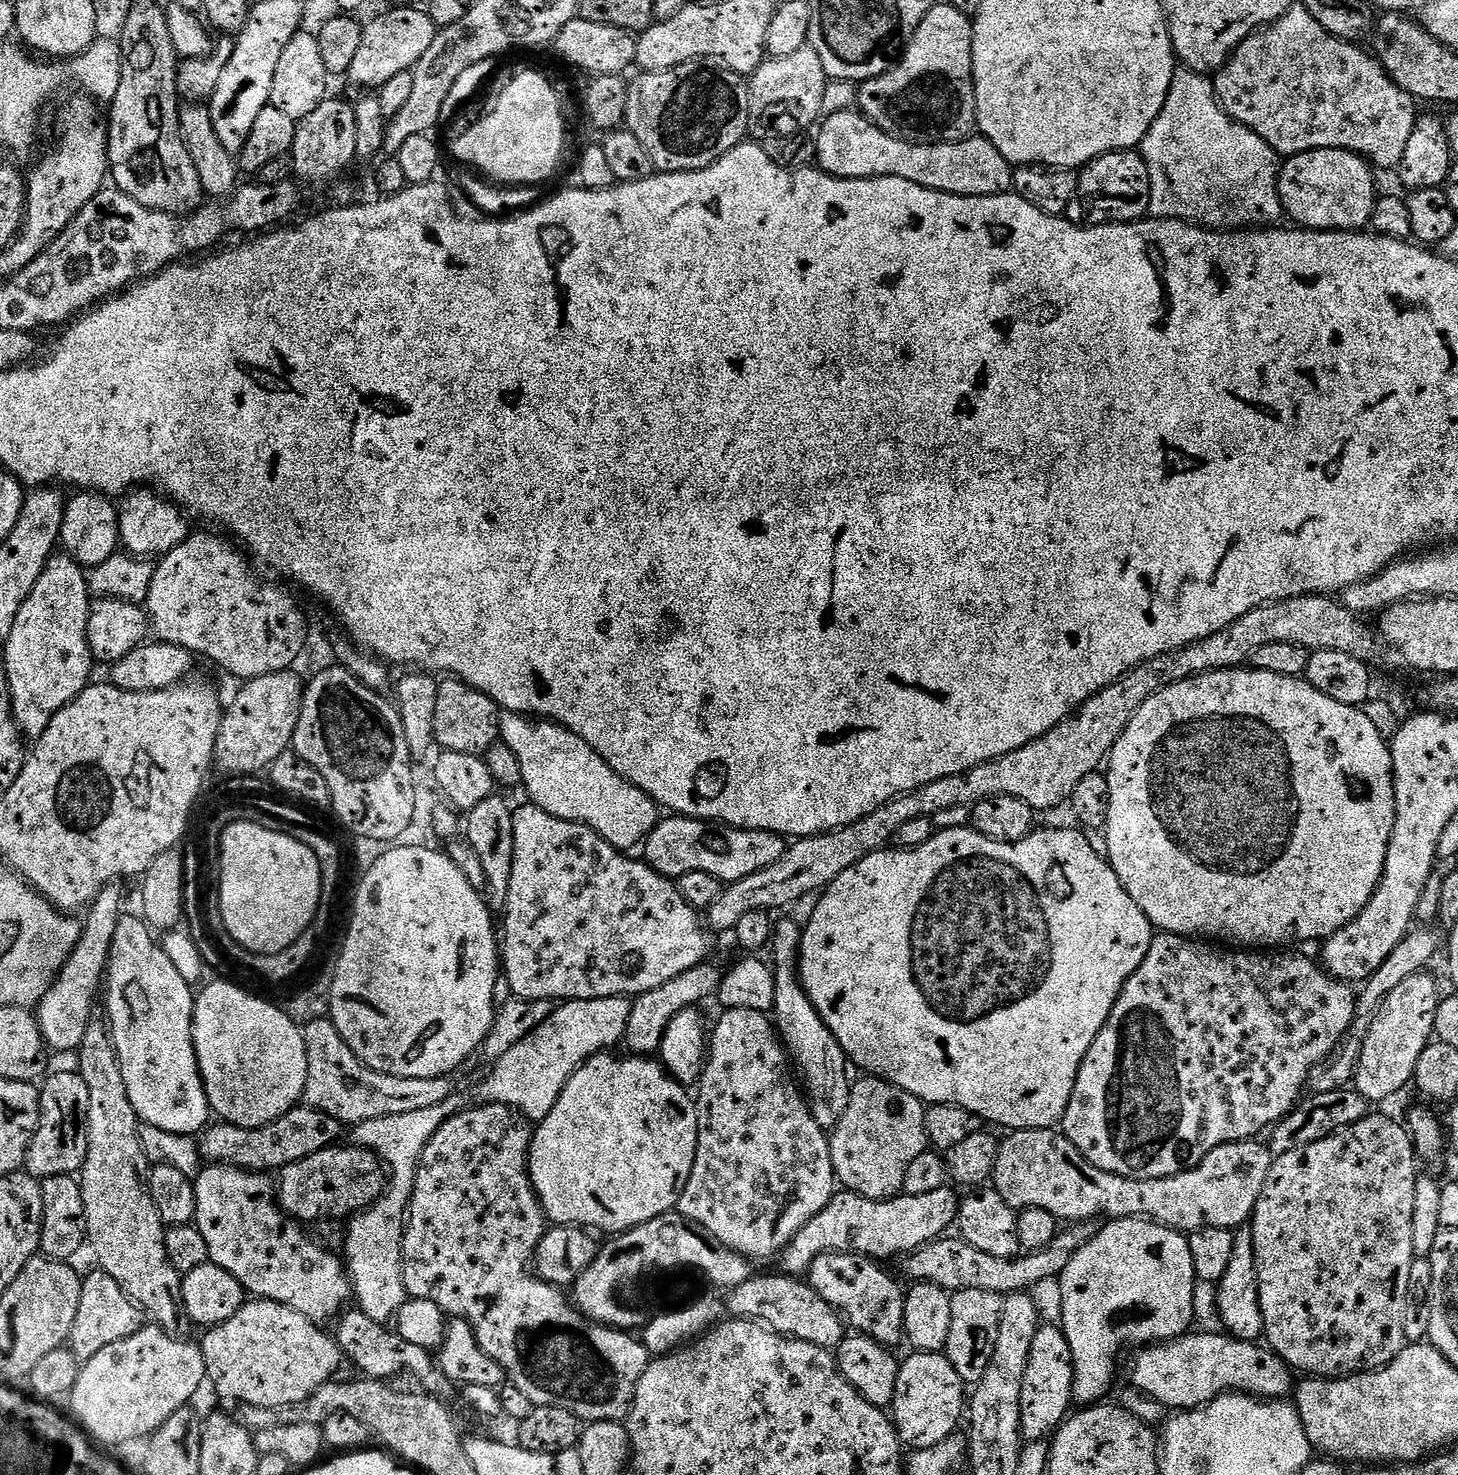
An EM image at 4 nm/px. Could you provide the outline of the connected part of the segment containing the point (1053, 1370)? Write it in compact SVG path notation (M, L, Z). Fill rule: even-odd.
M1040 1326L1037 1329L1021 1386L1020 1431L1028 1442L1047 1441L1064 1423L1070 1412L1068 1407L1074 1404L1072 1383L1076 1380L1076 1368L1072 1365L1070 1342L1066 1342L1063 1327L1055 1327Z

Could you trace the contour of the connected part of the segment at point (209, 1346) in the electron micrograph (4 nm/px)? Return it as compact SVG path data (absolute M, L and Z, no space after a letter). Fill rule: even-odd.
M259 1298L249 1299L240 1307L238 1314L234 1314L234 1318L203 1333L202 1351L207 1383L216 1387L222 1399L237 1400L237 1405L249 1408L281 1410L291 1404L300 1404L304 1399L307 1401L335 1377L332 1375L342 1361L342 1351L337 1341L331 1335L328 1337L320 1328L323 1327L319 1323L307 1320L288 1304Z

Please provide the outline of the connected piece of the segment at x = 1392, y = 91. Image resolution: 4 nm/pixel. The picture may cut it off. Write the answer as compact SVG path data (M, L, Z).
M1294 6L1281 20L1275 20L1273 24L1261 28L1259 32L1253 32L1236 47L1228 63L1215 73L1216 95L1220 97L1221 104L1232 115L1232 119L1245 124L1248 128L1253 128L1281 157L1297 156L1303 152L1312 152L1316 148L1344 148L1347 152L1356 152L1359 156L1367 158L1377 169L1395 169L1402 162L1402 154L1406 154L1406 142L1418 119L1418 111L1416 112L1418 104L1409 92L1402 90L1388 77L1388 71L1380 65L1375 55L1368 53L1367 56L1360 48L1363 47L1332 36L1306 9Z

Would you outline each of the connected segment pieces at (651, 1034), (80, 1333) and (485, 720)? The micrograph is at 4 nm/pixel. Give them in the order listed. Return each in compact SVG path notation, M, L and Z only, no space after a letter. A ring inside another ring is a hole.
M703 962L679 975L676 979L658 986L658 990L650 990L645 996L635 997L632 1004L632 1017L628 1019L626 1033L627 1051L632 1054L652 1054L659 1049L666 1034L667 1026L680 1012L699 1005L704 998L713 999L720 991L724 977L711 962Z
M95 1270L83 1277L82 1298L78 1306L78 1318L74 1318L70 1349L80 1362L94 1358L106 1346L114 1346L114 1342L122 1342L145 1327L141 1309L124 1293L124 1287L102 1270Z
M455 678L441 679L435 716L436 743L446 752L483 757L500 740L501 715L495 702L476 688Z

